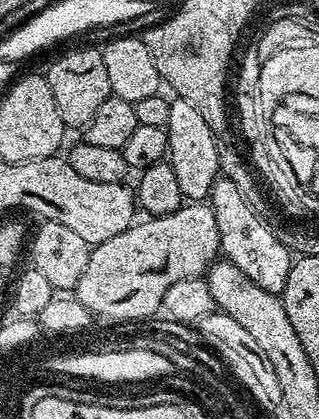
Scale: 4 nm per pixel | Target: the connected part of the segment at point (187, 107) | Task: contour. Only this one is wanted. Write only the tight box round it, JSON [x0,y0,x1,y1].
[167,98,220,202]

